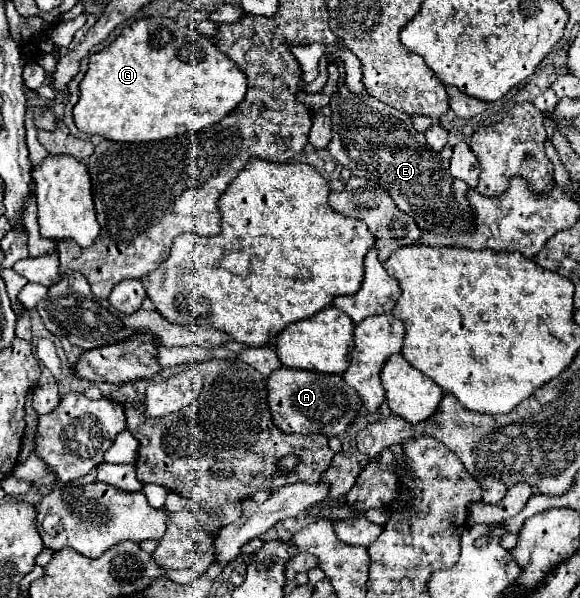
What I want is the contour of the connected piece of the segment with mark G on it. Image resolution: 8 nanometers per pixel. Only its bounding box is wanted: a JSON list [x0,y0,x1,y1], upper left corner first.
[73,18,247,142]

